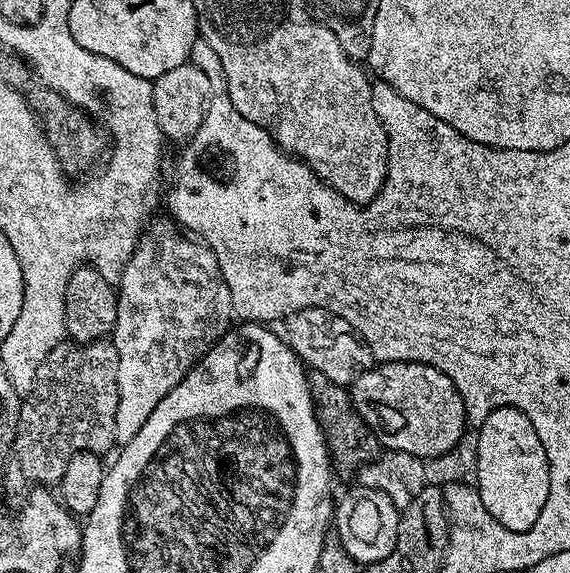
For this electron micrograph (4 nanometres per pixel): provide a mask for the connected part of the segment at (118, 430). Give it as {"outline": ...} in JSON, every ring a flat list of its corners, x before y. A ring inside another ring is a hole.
{"outline":[[154,220,153,230,151,225,148,231,142,232,116,286,117,318,111,340,119,355,119,407,115,411,115,441,121,447,139,435,143,423,151,419,151,411,163,403,166,395,189,374,198,359,224,333,229,332,235,321,233,296,221,277,213,252,200,240,178,232,172,220,164,220]]}

